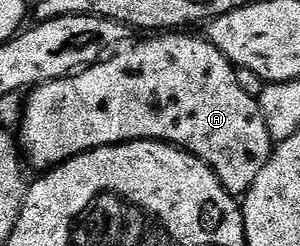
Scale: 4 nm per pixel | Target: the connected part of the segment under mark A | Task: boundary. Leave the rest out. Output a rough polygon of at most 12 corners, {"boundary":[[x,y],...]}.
{"boundary":[[154,33],[25,96],[45,173],[117,143],[245,196],[272,140],[198,33]]}

